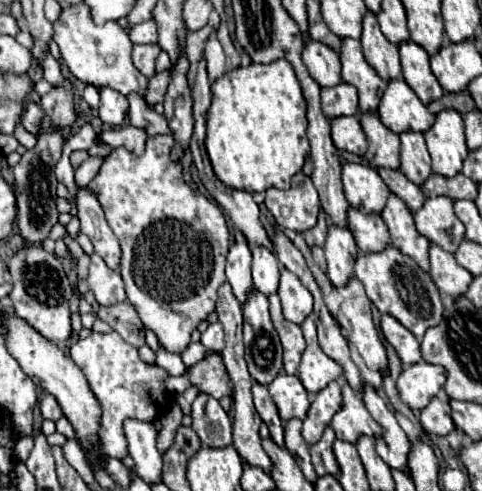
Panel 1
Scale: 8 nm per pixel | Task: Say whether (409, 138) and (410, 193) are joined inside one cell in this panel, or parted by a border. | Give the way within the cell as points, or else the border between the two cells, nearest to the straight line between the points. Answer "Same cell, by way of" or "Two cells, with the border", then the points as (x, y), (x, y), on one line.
Two cells, with the border (399, 169), (407, 176), (407, 179), (410, 179), (411, 181), (413, 181), (413, 183), (416, 183), (417, 185), (421, 186)

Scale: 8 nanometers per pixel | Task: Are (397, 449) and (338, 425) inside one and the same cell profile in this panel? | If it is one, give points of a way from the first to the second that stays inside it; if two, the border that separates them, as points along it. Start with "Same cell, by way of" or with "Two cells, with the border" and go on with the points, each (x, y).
Two cells, with the border (361, 395), (367, 411), (371, 413), (373, 419), (377, 421), (382, 429), (380, 437), (374, 438)

